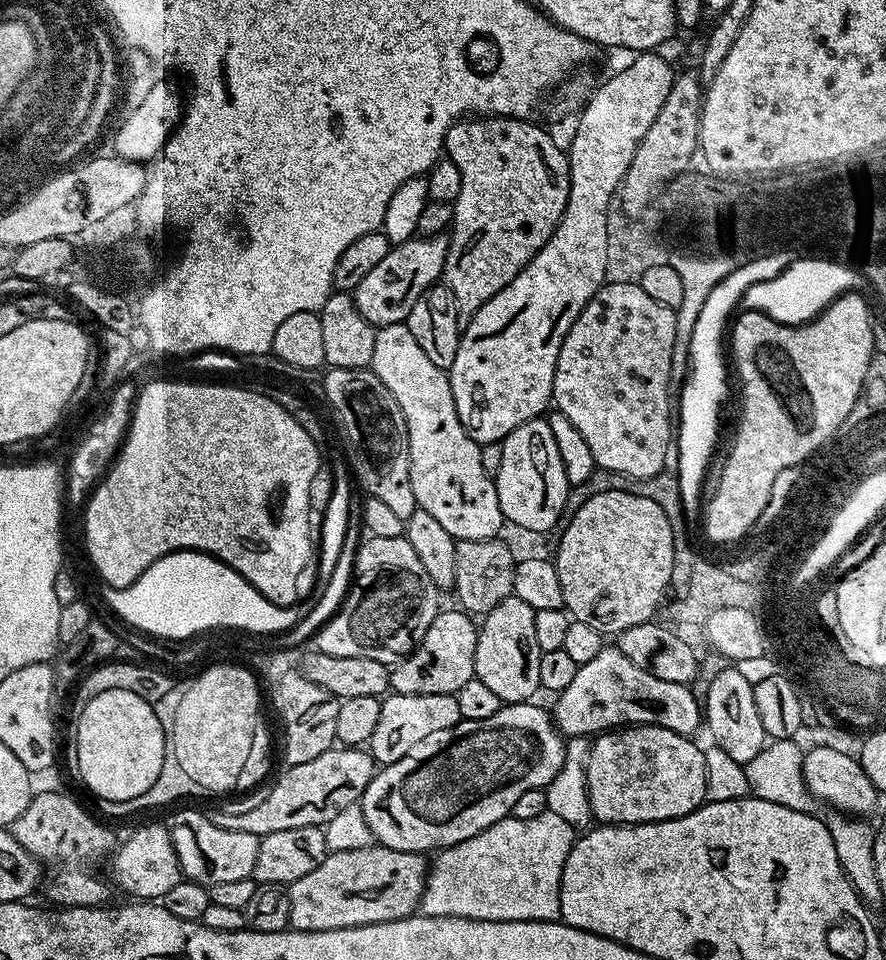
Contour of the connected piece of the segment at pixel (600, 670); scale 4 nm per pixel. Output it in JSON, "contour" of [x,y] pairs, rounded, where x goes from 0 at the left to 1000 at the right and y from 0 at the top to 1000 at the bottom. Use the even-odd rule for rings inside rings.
{"contour":[[[683,673],[667,690],[653,693],[648,710],[628,726],[625,753],[638,768],[672,768],[701,756],[737,754],[780,768],[792,758],[792,733],[783,727],[780,716],[740,706],[729,697],[711,690],[695,673]]]}

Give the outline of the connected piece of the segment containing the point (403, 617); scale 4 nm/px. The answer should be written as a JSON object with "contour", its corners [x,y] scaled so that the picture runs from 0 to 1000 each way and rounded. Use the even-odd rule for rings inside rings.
{"contour":[[[415,558],[402,574],[400,599],[381,636],[356,659],[356,674],[381,685],[422,685],[432,692],[446,693],[453,685],[462,683],[481,656],[485,656],[485,648],[490,648],[499,633],[497,621],[490,606],[485,606],[485,598],[481,598],[481,590],[476,590],[459,560]]]}

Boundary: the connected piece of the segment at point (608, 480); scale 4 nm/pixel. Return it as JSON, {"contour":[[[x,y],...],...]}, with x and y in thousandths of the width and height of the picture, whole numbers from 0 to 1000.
{"contour":[[[751,488],[743,495],[735,496],[729,499],[718,499],[711,495],[698,494],[693,491],[684,491],[682,489],[673,489],[667,492],[666,497],[661,501],[647,504],[641,509],[640,521],[635,525],[635,531],[628,546],[629,553],[635,553],[642,547],[648,535],[660,526],[667,518],[673,515],[684,514],[688,510],[698,510],[699,513],[718,515],[721,518],[734,519],[736,523],[740,523],[747,528],[749,534],[753,535],[753,543],[756,544],[757,556],[761,557],[761,589],[757,594],[757,606],[755,611],[762,617],[762,622],[769,624],[779,619],[779,605],[783,588],[788,584],[788,577],[783,575],[783,571],[777,558],[777,548],[774,541],[775,534],[772,532],[772,525],[769,523],[769,508],[766,495],[762,489]]]}

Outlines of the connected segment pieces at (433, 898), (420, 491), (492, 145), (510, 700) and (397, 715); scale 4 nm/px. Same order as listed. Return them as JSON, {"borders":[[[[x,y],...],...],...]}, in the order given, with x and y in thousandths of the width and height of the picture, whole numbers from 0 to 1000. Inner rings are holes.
{"borders":[[[[621,845],[597,854],[574,849],[544,869],[500,884],[486,897],[473,949],[481,954],[562,960],[631,959],[634,906],[651,870],[651,864]]],[[[459,336],[441,338],[426,345],[422,352],[422,373],[418,382],[431,402],[436,402],[440,410],[445,410],[445,419],[454,423],[454,431],[460,445],[463,506],[467,510],[471,529],[486,535],[490,544],[499,547],[499,552],[508,552],[515,564],[553,563],[563,559],[570,540],[562,523],[560,502],[544,485],[543,464],[530,456],[517,435],[506,388],[485,377],[483,370],[476,366],[476,360],[472,360],[467,348],[463,348]]],[[[547,121],[520,123],[509,129],[501,141],[505,166],[517,173],[521,181],[521,198],[510,213],[510,236],[506,246],[506,264],[501,274],[500,295],[512,306],[515,323],[530,331],[562,302],[567,302],[604,269],[607,260],[632,234],[643,202],[641,160],[614,133],[596,123],[581,121]]],[[[577,620],[562,627],[562,631],[541,647],[535,681],[536,707],[549,710],[550,717],[562,723],[569,733],[590,733],[611,720],[607,706],[611,678],[603,660],[604,639],[589,623]]],[[[435,724],[429,731],[427,757],[422,759],[418,772],[420,790],[429,798],[449,794],[449,790],[454,790],[463,781],[467,781],[467,777],[472,777],[472,773],[476,773],[476,769],[482,769],[484,765],[490,765],[494,760],[508,760],[508,756],[512,756],[519,749],[514,724]]]]}

